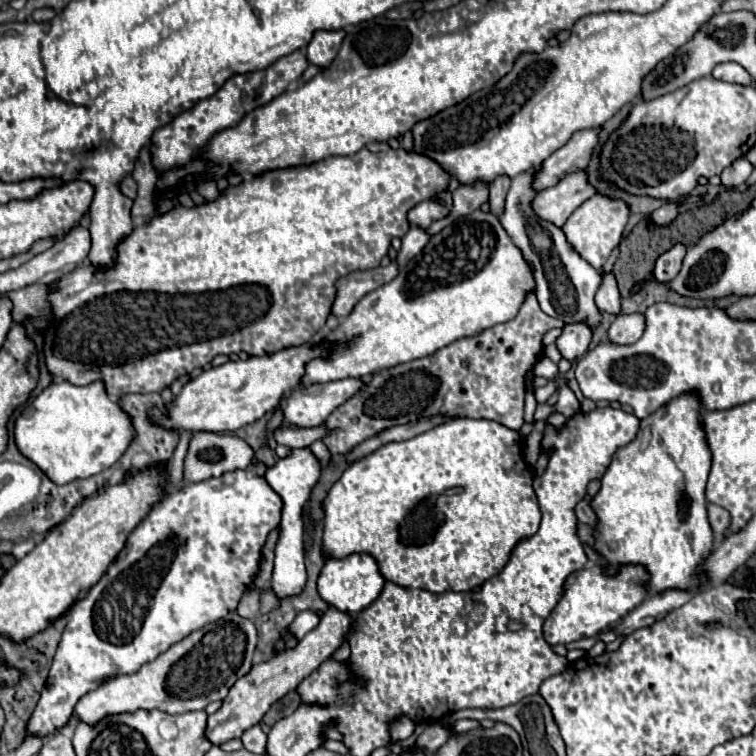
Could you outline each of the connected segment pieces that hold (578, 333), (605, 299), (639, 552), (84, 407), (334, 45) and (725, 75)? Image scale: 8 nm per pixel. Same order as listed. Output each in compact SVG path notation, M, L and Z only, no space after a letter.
M581 323L565 325L561 335L557 337L555 345L557 345L557 349L559 349L563 359L575 361L577 357L581 357L587 351L591 335L593 333L591 333L591 329L587 325L581 325Z
M599 271L601 273L601 285L595 293L595 303L601 311L607 313L619 313L619 289L617 289L617 279L609 271Z
M685 391L681 393L679 397L671 399L669 403L665 403L663 407L659 407L655 413L651 413L649 417L641 419L641 429L639 429L639 435L635 441L631 441L629 445L621 447L613 461L611 461L611 467L607 469L607 473L603 475L601 479L601 489L599 493L593 497L591 501L591 507L595 509L597 517L599 517L599 525L595 527L595 539L597 543L593 545L593 549L601 555L603 563L607 565L609 573L615 573L617 571L617 565L623 565L623 563L641 563L649 569L651 573L651 581L649 581L649 591L665 591L669 587L675 587L675 589L697 589L705 583L705 577L701 575L695 575L695 567L711 553L713 549L713 531L709 527L709 521L707 521L707 501L705 501L705 485L707 485L707 477L709 477L709 471L711 471L711 447L707 443L707 431L705 431L705 425L703 425L703 403L701 403L701 397L697 391Z
M55 381L43 389L15 421L19 451L57 485L87 479L109 469L125 453L133 437L135 427L131 415L109 399L103 381L93 381L85 387Z
M317 31L305 49L309 63L319 67L329 67L335 55L339 53L343 39L345 31Z
M721 63L713 69L713 77L719 81L729 81L729 83L741 83L741 85L749 85L751 83L751 75L737 63Z

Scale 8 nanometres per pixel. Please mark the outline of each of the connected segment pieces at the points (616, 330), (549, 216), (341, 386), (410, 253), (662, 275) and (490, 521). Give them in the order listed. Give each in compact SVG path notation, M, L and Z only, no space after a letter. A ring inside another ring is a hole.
M629 313L629 315L617 315L617 319L611 323L607 335L613 343L627 345L637 341L645 331L645 315L643 313Z
M579 169L575 173L565 175L557 185L541 191L537 195L537 201L533 201L533 209L537 215L545 217L547 221L553 221L557 227L563 227L567 217L589 197L593 197L597 191L589 183L587 171Z
M339 379L327 383L313 383L309 387L297 387L285 401L285 419L299 427L323 425L329 413L349 401L363 387L361 379Z
M411 227L409 229L409 233L401 239L403 241L403 245L401 245L401 249L399 249L399 253L397 253L397 263L403 267L411 257L415 257L425 245L427 245L427 241L429 241L429 233L427 233L427 229L423 229L423 227Z
M675 245L673 249L669 249L669 253L663 253L657 259L657 265L653 271L657 283L667 283L667 281L677 277L677 273L681 271L681 261L685 257L685 251L687 249L683 245Z
M459 417L459 419L449 419L443 425L439 425L437 429L431 429L427 433L421 433L413 439L407 441L393 441L387 443L383 447L379 447L377 451L373 451L367 457L357 459L343 475L341 479L331 487L327 499L325 499L325 535L323 535L323 547L325 547L325 555L331 557L345 557L351 553L371 553L381 569L381 575L387 581L393 581L401 587L411 587L411 585L421 585L423 589L431 591L431 593L445 593L445 591L469 591L477 585L481 585L483 581L487 581L489 577L497 575L507 561L511 559L513 549L517 547L519 541L529 539L537 533L539 529L539 521L541 521L541 513L539 513L539 505L537 505L537 497L535 491L531 487L531 471L524 459L523 437L519 431L513 431L497 421L489 421L489 419L469 419L469 417ZM461 485L465 487L465 491L461 495L453 495L453 497L445 497L443 491L449 487Z

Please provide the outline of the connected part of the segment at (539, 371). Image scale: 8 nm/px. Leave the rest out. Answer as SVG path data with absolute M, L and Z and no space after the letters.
M543 356L536 363L534 368L534 375L546 379L555 379L559 374L558 366L552 362L548 357Z

